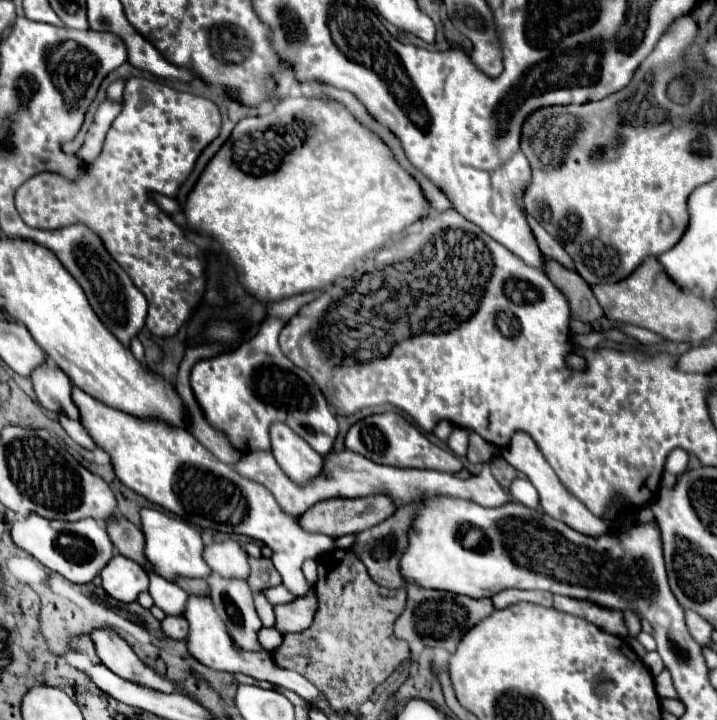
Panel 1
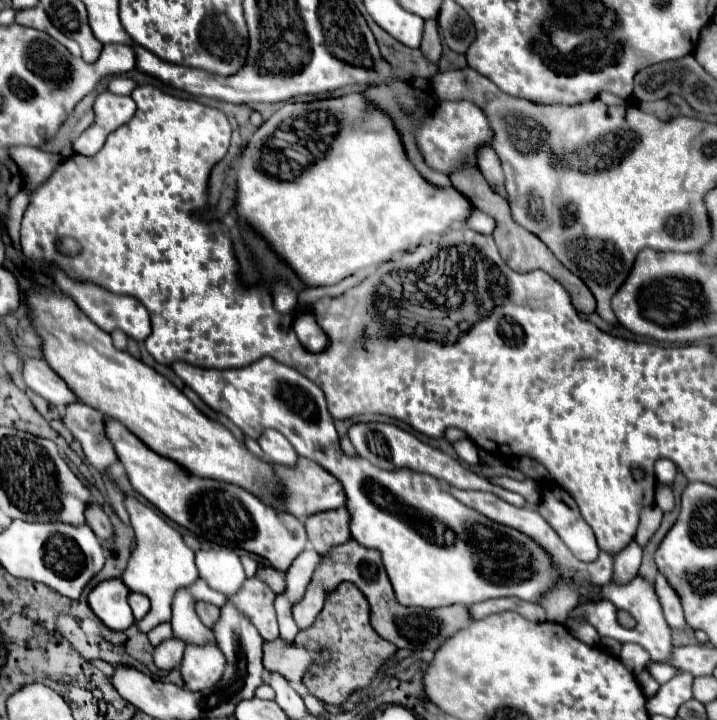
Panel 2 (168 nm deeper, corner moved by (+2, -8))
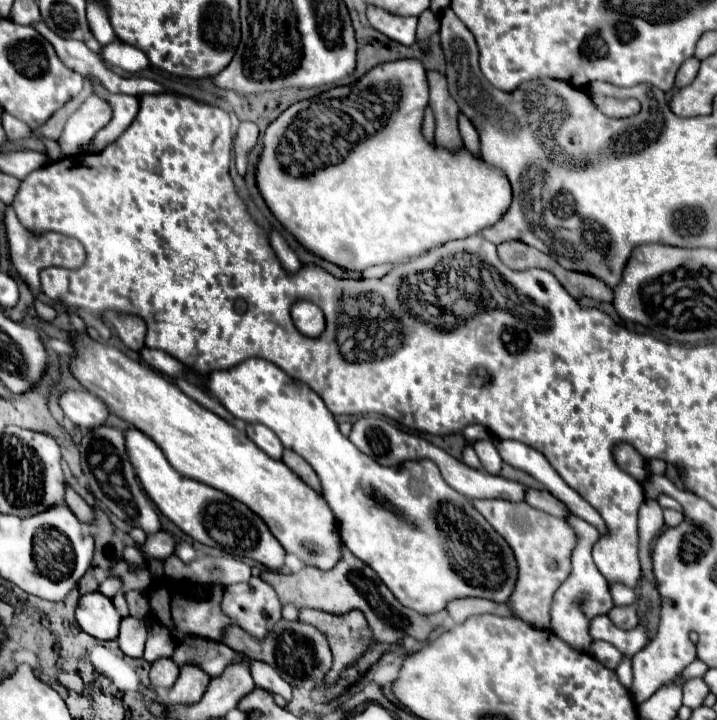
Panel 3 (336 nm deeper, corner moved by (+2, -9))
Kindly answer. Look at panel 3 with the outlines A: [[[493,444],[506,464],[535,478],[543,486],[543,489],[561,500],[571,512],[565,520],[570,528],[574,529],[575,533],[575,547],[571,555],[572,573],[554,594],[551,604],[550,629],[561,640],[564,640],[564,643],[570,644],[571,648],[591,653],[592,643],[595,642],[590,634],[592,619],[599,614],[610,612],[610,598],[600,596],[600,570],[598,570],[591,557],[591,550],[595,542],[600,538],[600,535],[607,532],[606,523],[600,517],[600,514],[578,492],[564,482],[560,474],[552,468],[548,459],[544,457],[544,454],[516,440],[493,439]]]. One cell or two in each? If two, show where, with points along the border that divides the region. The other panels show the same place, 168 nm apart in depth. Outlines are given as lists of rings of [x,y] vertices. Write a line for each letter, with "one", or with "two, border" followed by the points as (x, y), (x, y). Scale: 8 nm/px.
A: two, border (571, 513), (591, 523), (600, 534)

